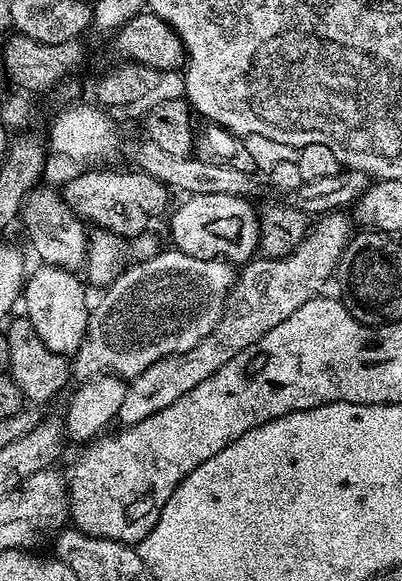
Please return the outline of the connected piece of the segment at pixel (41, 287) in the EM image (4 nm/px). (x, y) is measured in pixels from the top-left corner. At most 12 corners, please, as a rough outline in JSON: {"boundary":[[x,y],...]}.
{"boundary":[[75,272],[27,273],[23,315],[46,350],[75,357],[90,300]]}

